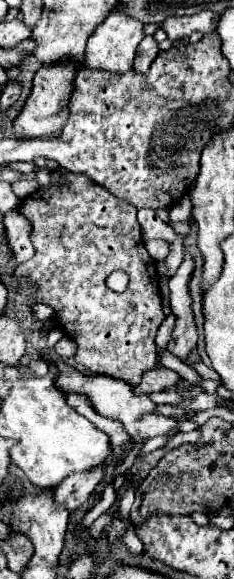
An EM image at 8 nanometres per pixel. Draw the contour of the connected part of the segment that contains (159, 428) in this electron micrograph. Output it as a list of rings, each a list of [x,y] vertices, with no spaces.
[[[57,361],[57,369],[59,369],[59,375],[55,379],[55,383],[59,385],[61,391],[65,393],[77,393],[77,395],[85,395],[89,397],[89,403],[91,407],[103,415],[103,417],[109,417],[109,419],[115,419],[115,421],[121,421],[127,435],[131,437],[133,443],[143,443],[147,439],[153,439],[157,435],[161,437],[173,437],[179,433],[179,421],[175,417],[165,417],[161,413],[157,413],[157,405],[145,397],[145,395],[137,395],[133,385],[121,381],[121,379],[111,379],[111,377],[93,377],[93,375],[85,375],[81,371],[77,371],[73,365],[65,363],[65,361]]]

